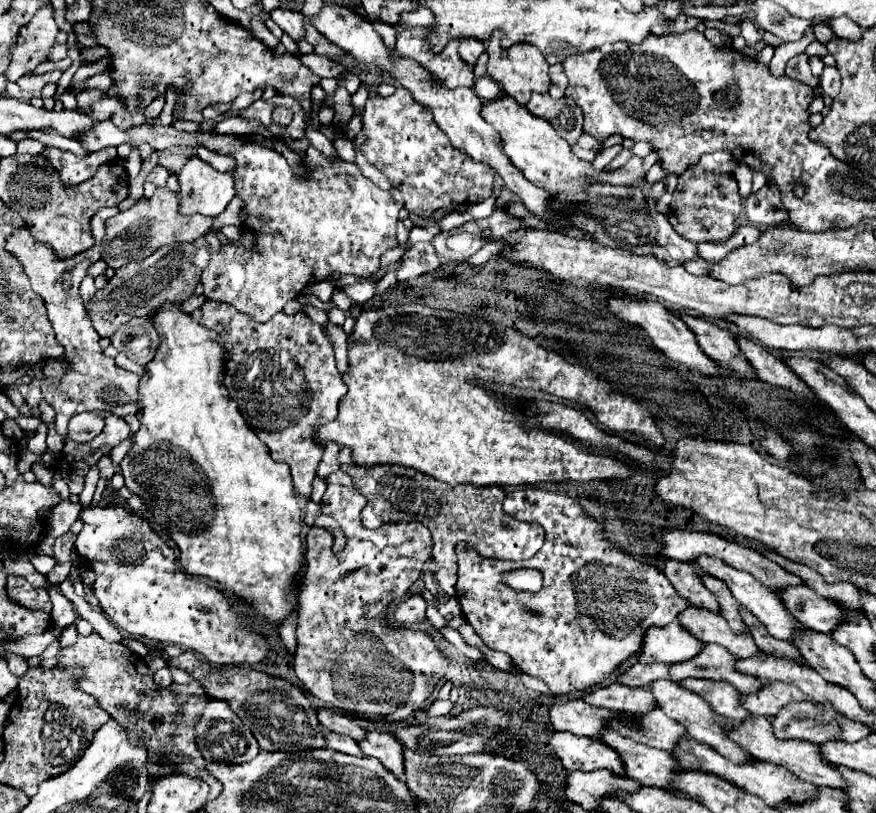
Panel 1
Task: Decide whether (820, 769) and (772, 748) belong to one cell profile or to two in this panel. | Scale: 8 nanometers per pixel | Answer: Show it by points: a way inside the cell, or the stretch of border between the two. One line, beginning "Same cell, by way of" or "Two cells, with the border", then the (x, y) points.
Same cell, by way of (795, 760)

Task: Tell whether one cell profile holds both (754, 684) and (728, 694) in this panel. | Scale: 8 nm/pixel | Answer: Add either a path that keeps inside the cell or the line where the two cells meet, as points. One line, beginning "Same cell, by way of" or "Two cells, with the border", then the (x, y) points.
Two cells, with the border (680, 683), (686, 679), (693, 678), (730, 682), (735, 688), (739, 689), (743, 696)

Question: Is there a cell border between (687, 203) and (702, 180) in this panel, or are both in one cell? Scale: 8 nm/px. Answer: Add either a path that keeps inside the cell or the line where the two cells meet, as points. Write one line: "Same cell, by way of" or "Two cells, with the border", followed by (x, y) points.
Same cell, by way of (688, 198)

